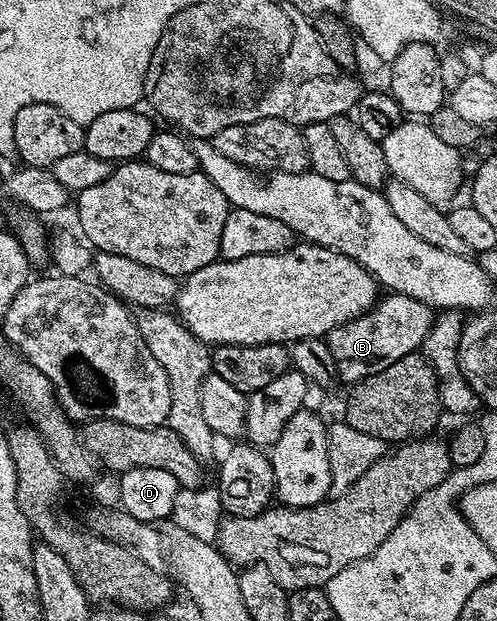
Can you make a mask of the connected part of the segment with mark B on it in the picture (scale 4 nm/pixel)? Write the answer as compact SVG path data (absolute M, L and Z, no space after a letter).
M385 293L365 314L327 334L326 341L339 381L351 384L366 376L374 376L374 372L390 368L394 360L402 360L402 356L417 353L424 345L433 317L432 307L405 294Z

